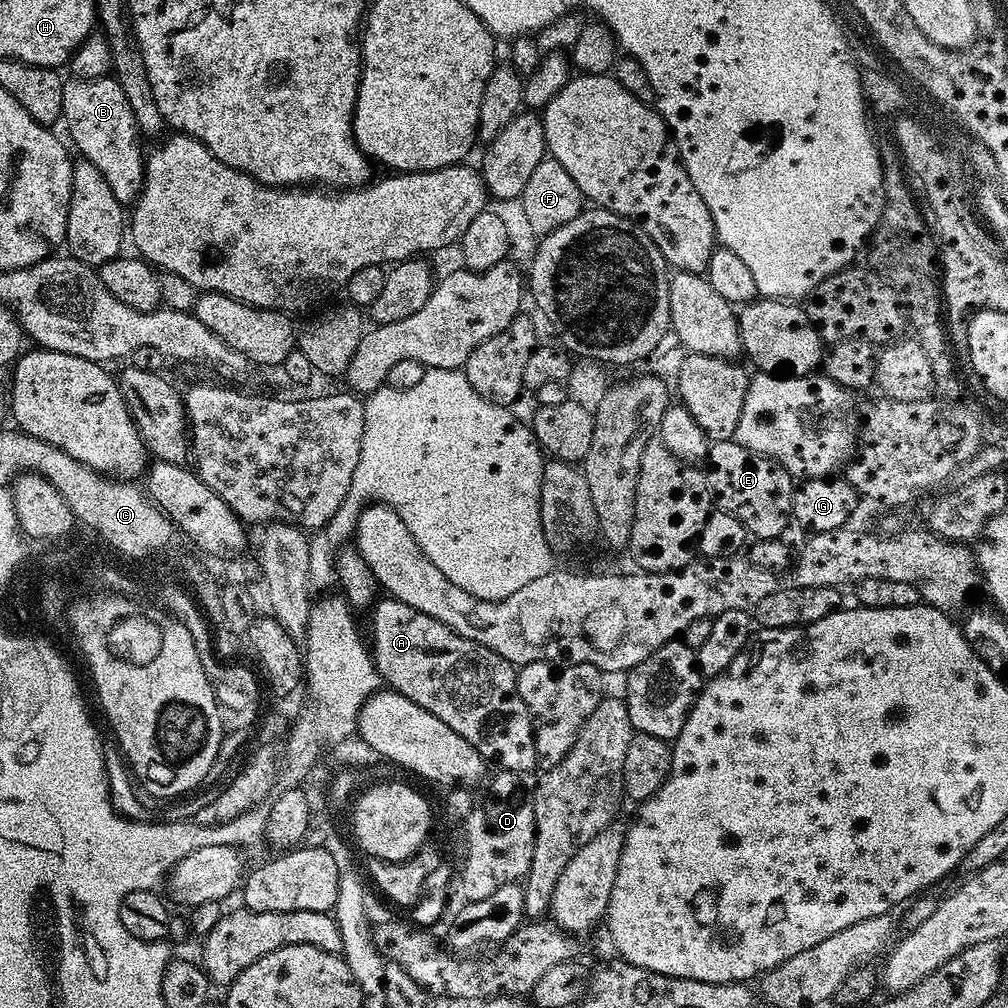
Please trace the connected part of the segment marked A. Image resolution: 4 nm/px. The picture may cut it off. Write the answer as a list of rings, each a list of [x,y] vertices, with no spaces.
[[[380,598],[371,605],[370,613],[371,612],[372,640],[370,636],[370,651],[372,653],[372,660],[376,664],[376,669],[378,670],[381,681],[383,681],[391,691],[410,698],[410,702],[422,706],[422,710],[430,710],[430,714],[434,714],[434,718],[442,718],[442,722],[446,722],[446,726],[450,726],[450,730],[454,730],[454,734],[466,738],[466,742],[470,742],[470,746],[474,746],[474,750],[478,750],[485,761],[492,763],[493,760],[494,763],[500,764],[496,766],[499,766],[501,769],[517,774],[525,774],[524,772],[530,771],[532,767],[537,767],[536,735],[534,733],[532,716],[528,713],[526,702],[522,702],[522,698],[516,692],[517,669],[509,660],[502,658],[494,650],[490,650],[470,638],[462,638],[462,634],[458,634],[454,630],[450,630],[450,626],[438,622],[438,618],[430,618],[430,614],[422,614],[422,610],[414,610],[414,606],[406,606],[406,602],[398,602],[391,598]]]

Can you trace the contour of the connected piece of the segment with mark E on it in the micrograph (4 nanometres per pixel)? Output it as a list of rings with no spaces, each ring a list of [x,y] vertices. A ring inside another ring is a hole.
[[[736,439],[718,440],[709,447],[706,475],[719,511],[734,514],[738,522],[757,540],[783,537],[792,520],[794,478],[769,456],[746,450]]]

